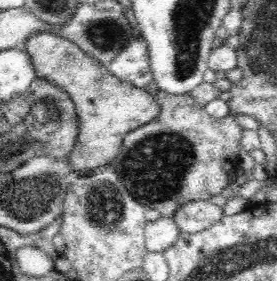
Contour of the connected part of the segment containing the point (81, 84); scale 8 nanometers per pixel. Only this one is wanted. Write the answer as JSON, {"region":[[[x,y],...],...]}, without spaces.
{"region":[[[41,30],[34,31],[21,47],[22,52],[29,56],[30,64],[33,65],[34,76],[38,80],[49,81],[49,84],[53,84],[65,92],[73,104],[74,112],[77,113],[77,142],[68,156],[70,160],[69,169],[71,169],[71,173],[77,175],[77,178],[87,178],[93,174],[93,171],[113,163],[119,154],[125,134],[129,134],[132,130],[157,118],[159,108],[152,89],[138,88],[113,76],[106,66],[87,54],[76,42],[63,38],[55,32],[50,33],[48,30],[45,32]]]}

